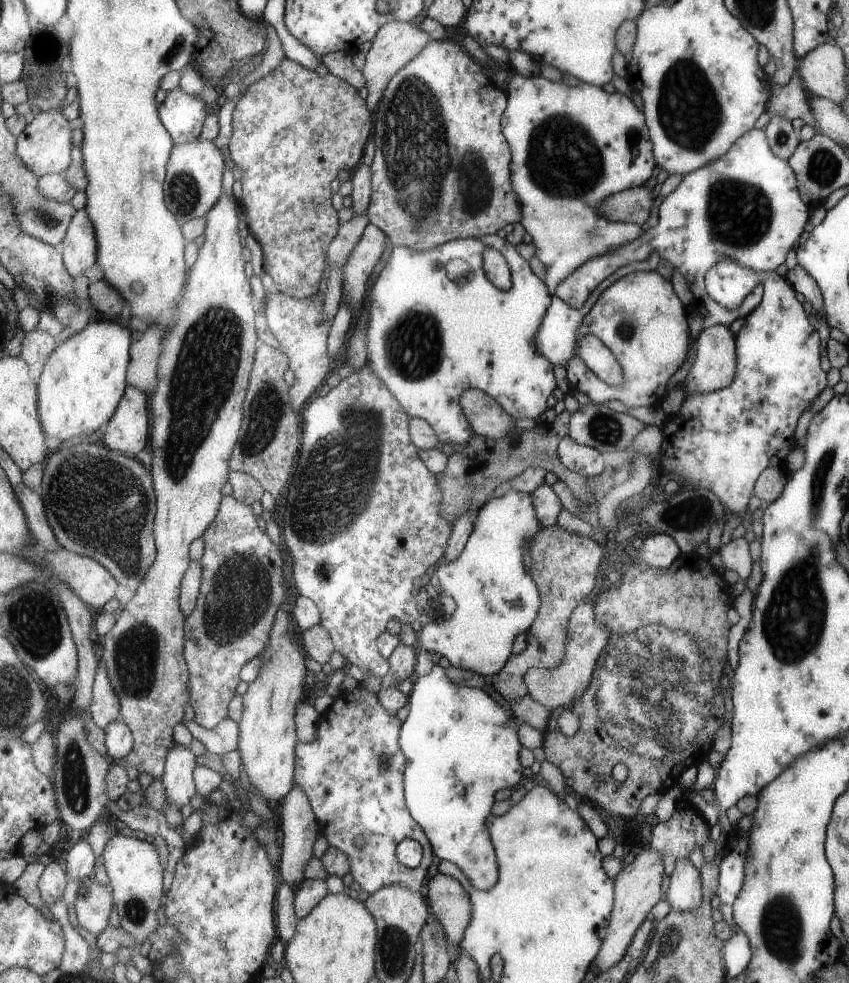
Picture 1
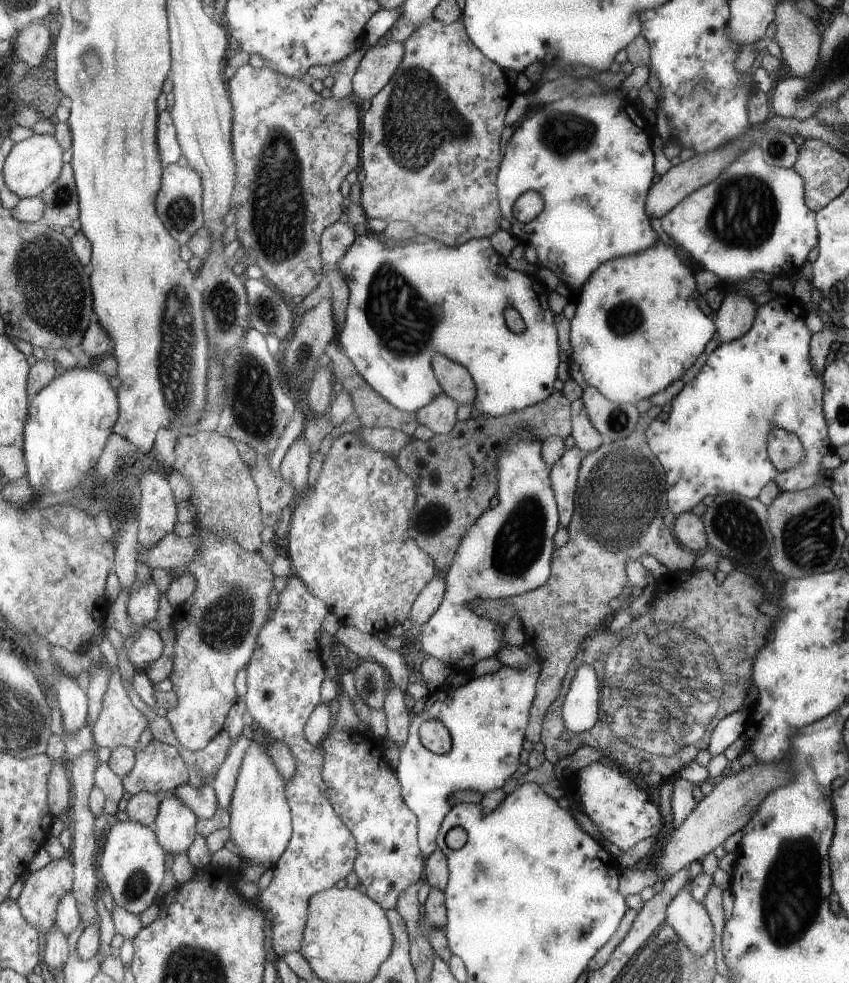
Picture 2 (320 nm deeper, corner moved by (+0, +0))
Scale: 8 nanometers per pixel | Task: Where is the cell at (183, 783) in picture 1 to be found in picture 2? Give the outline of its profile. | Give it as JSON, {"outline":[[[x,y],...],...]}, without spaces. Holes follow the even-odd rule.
{"outline":[[[172,791],[159,802],[155,818],[155,832],[159,846],[173,857],[188,850],[195,838],[195,821],[197,818]]]}

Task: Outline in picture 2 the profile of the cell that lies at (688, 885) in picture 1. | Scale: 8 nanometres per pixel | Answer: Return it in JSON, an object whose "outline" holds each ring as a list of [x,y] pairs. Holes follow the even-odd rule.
{"outline":[[[683,886],[667,910],[667,922],[679,939],[685,942],[695,956],[703,956],[712,948],[713,930],[702,903],[695,902],[689,886]]]}

